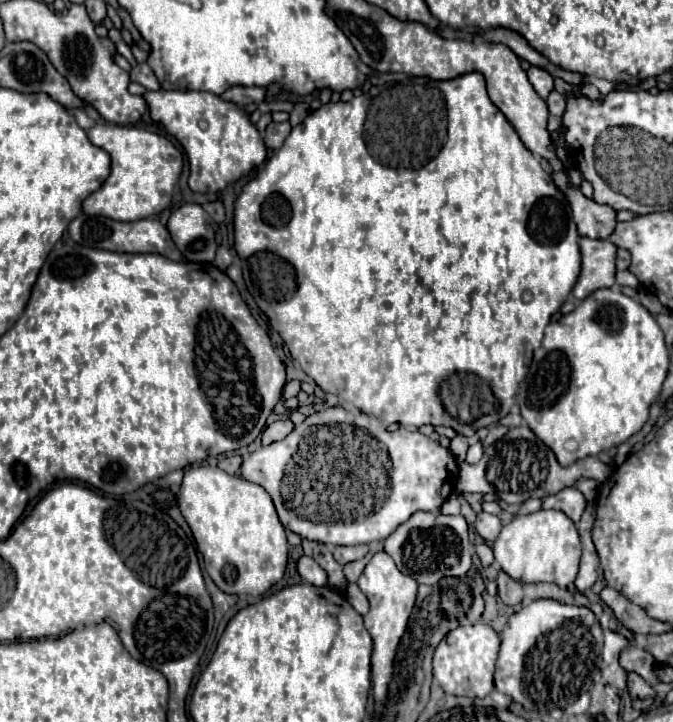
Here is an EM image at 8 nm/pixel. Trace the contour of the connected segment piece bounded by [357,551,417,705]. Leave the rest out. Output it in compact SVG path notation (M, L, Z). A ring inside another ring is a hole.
M379 551L375 553L365 571L361 573L357 581L359 589L363 595L369 599L369 613L363 617L365 619L365 629L369 631L373 639L373 653L371 653L371 679L373 679L373 693L375 693L375 703L381 705L381 697L385 697L385 689L389 685L389 677L393 675L393 657L397 651L397 645L401 641L401 635L405 633L411 609L415 605L417 597L417 583L411 577L405 577L395 565L393 559L385 553Z

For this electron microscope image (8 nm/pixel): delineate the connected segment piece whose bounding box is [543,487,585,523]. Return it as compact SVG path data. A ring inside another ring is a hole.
M567 487L567 489L561 489L555 495L545 497L543 509L559 509L559 511L567 513L577 523L581 519L583 511L585 511L585 497L575 487Z

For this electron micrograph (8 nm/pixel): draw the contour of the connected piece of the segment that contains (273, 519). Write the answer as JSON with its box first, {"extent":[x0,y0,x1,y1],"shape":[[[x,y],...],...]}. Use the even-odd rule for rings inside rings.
{"extent":[179,465,289,595],"shape":[[[209,465],[189,467],[185,469],[181,491],[179,491],[179,509],[193,531],[193,537],[203,555],[209,577],[215,581],[215,585],[221,591],[235,593],[235,595],[239,593],[263,595],[265,591],[269,591],[271,585],[275,585],[283,577],[289,545],[287,545],[285,529],[273,507],[273,501],[261,485],[249,483],[237,475],[229,475],[219,467],[209,467]]]}

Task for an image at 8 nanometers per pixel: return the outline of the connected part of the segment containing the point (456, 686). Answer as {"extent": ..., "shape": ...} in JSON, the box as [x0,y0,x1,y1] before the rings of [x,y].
{"extent":[433,623,499,697],"shape":[[[485,623],[457,627],[447,633],[433,655],[433,677],[445,693],[463,697],[485,697],[493,691],[493,673],[499,653],[499,635]]]}

